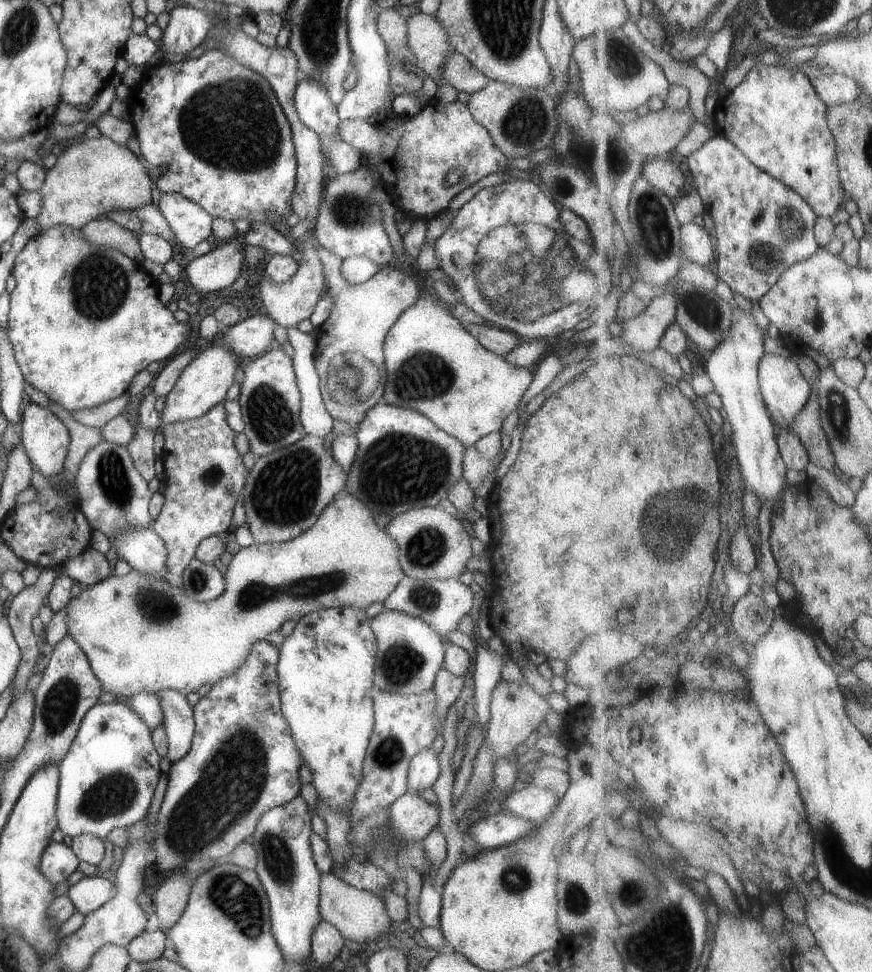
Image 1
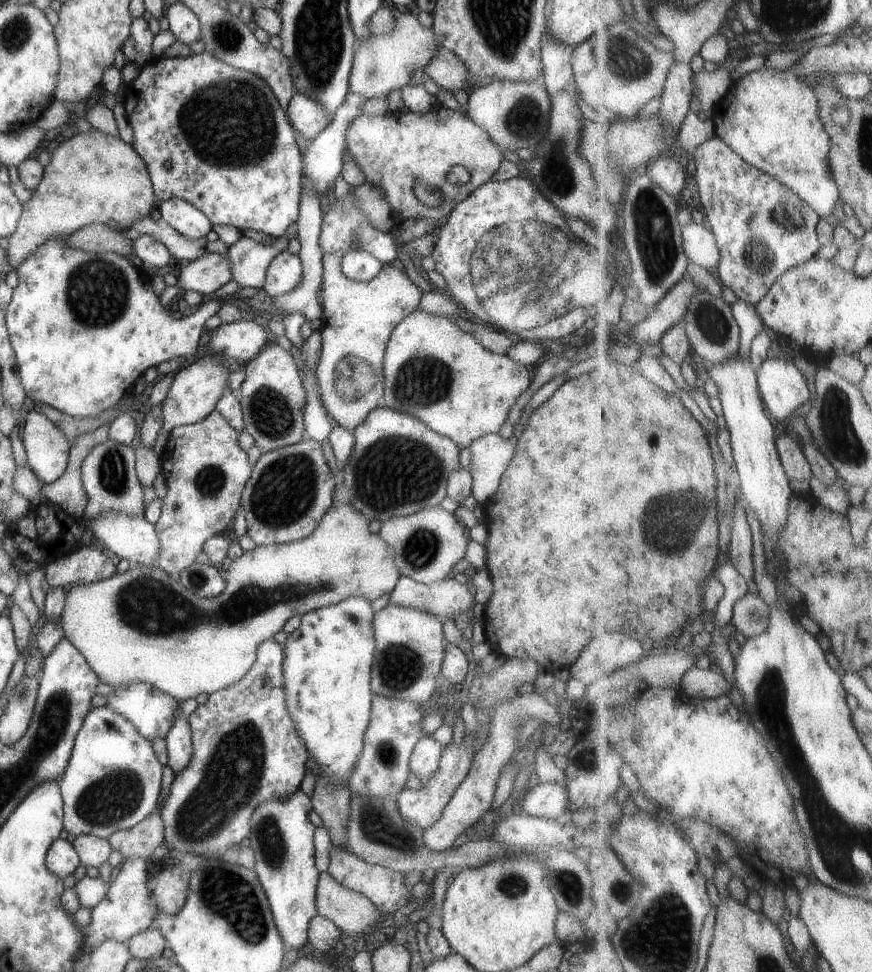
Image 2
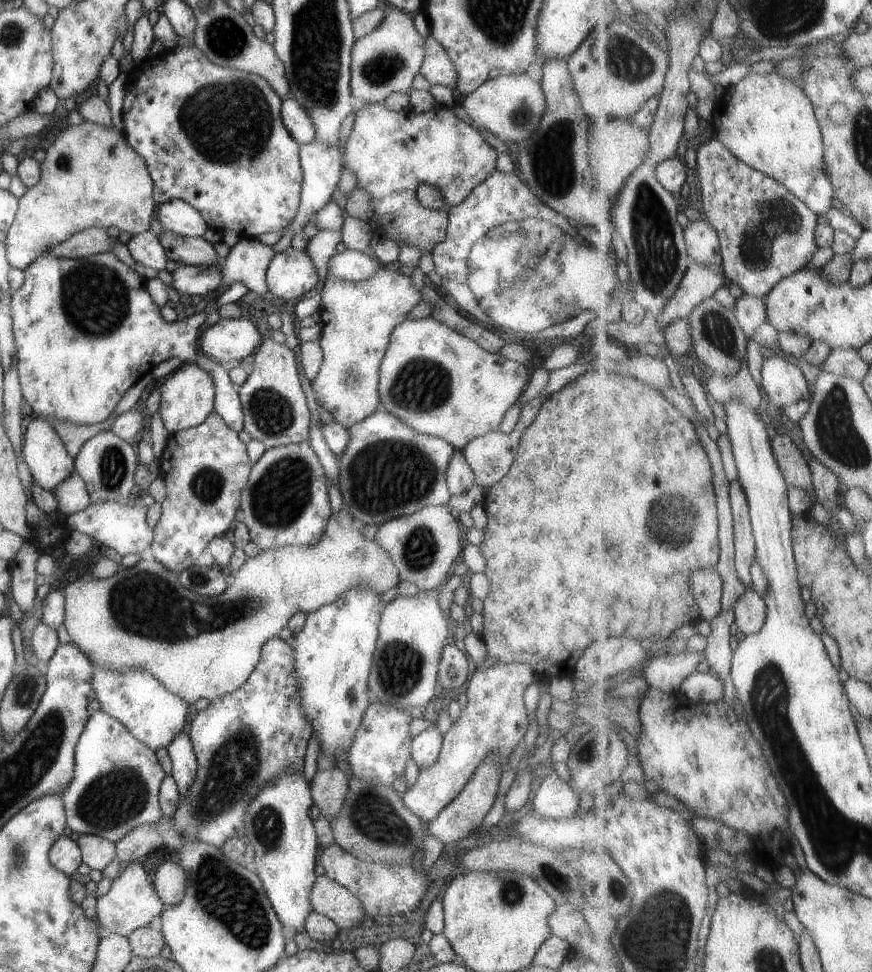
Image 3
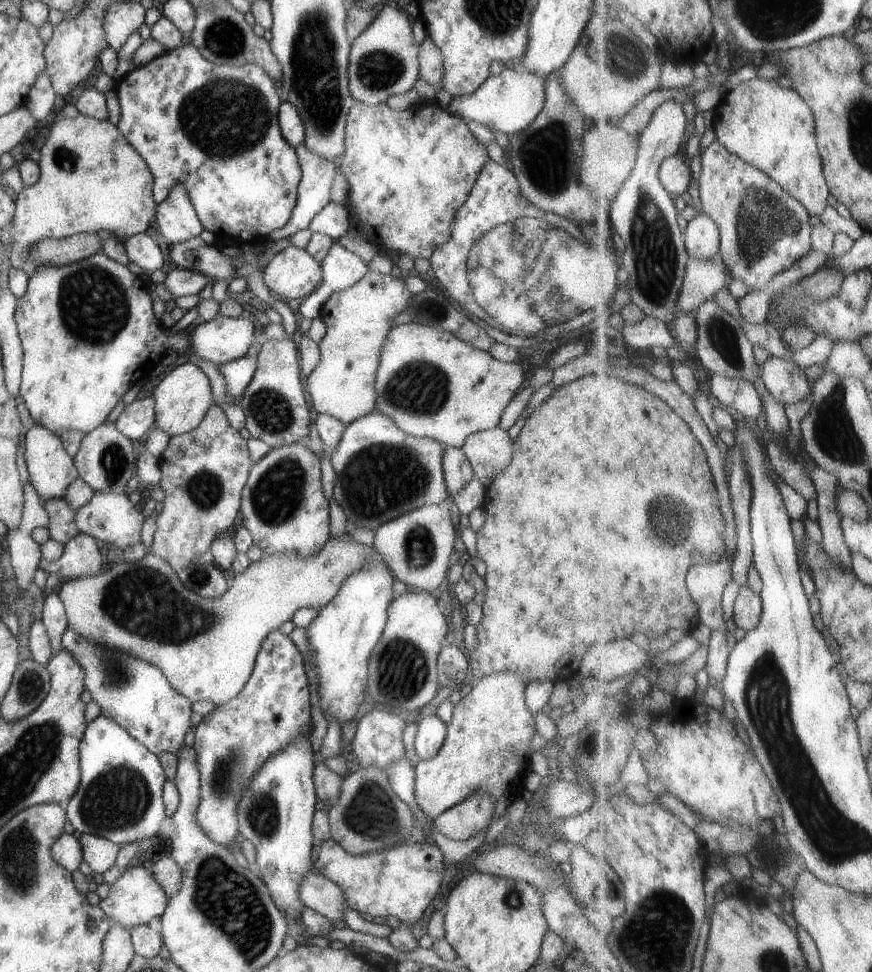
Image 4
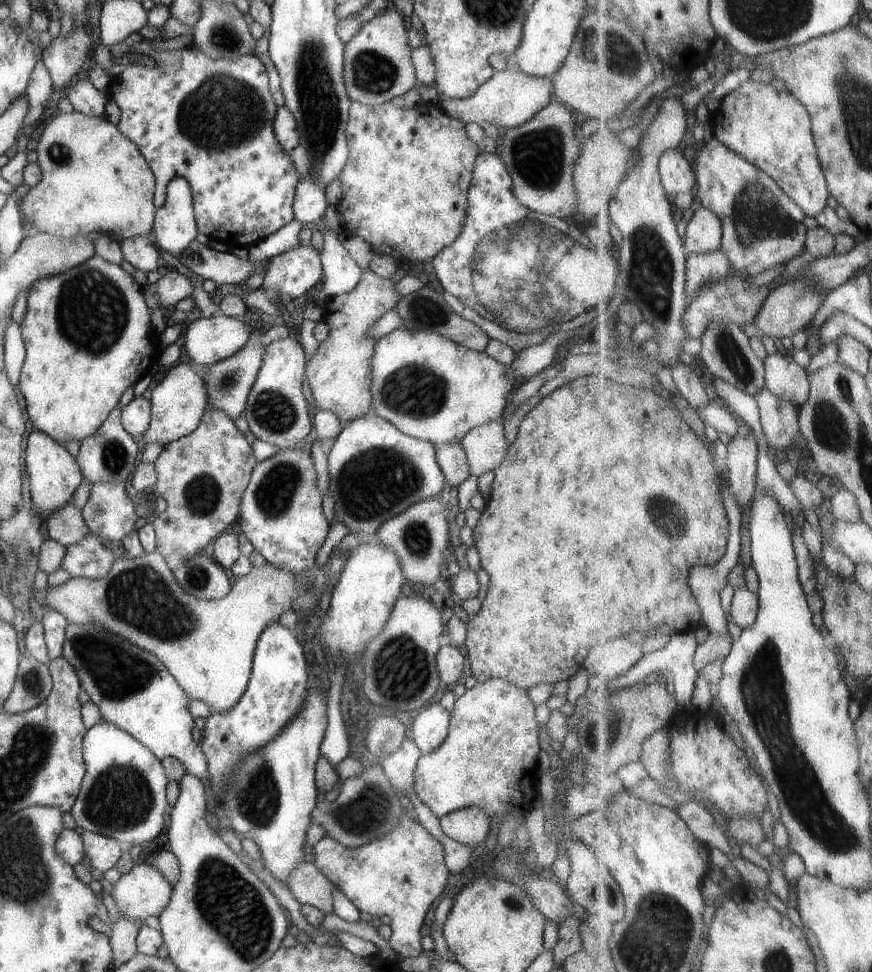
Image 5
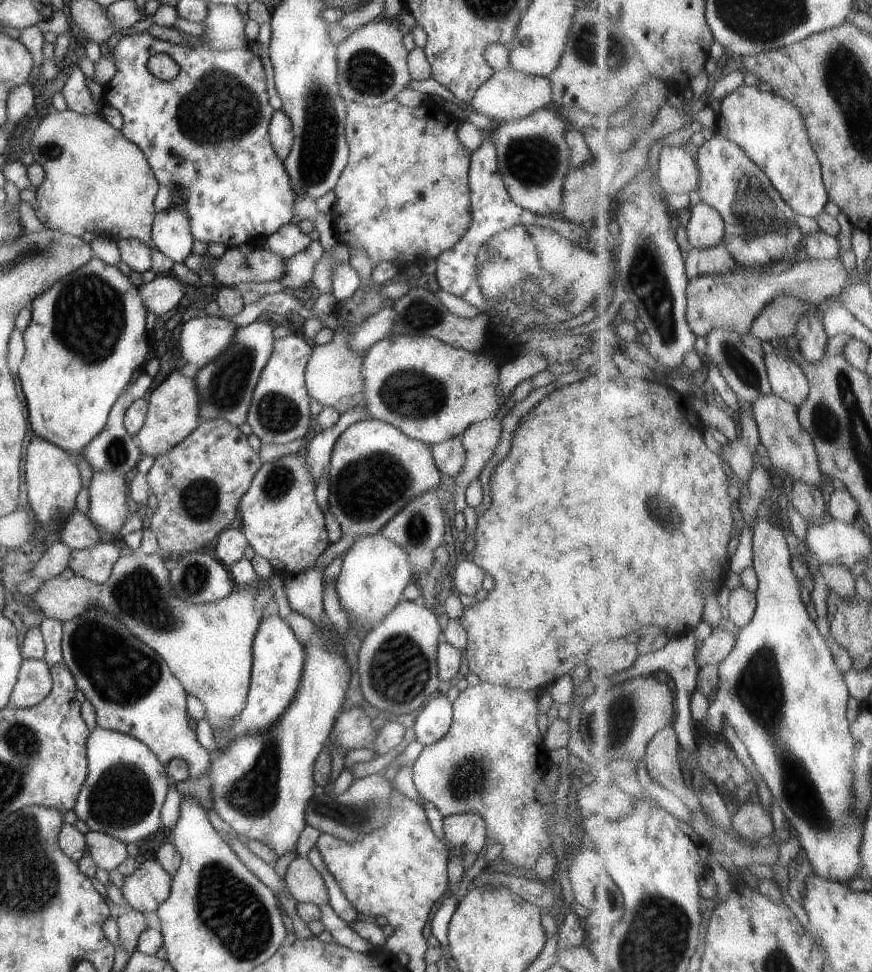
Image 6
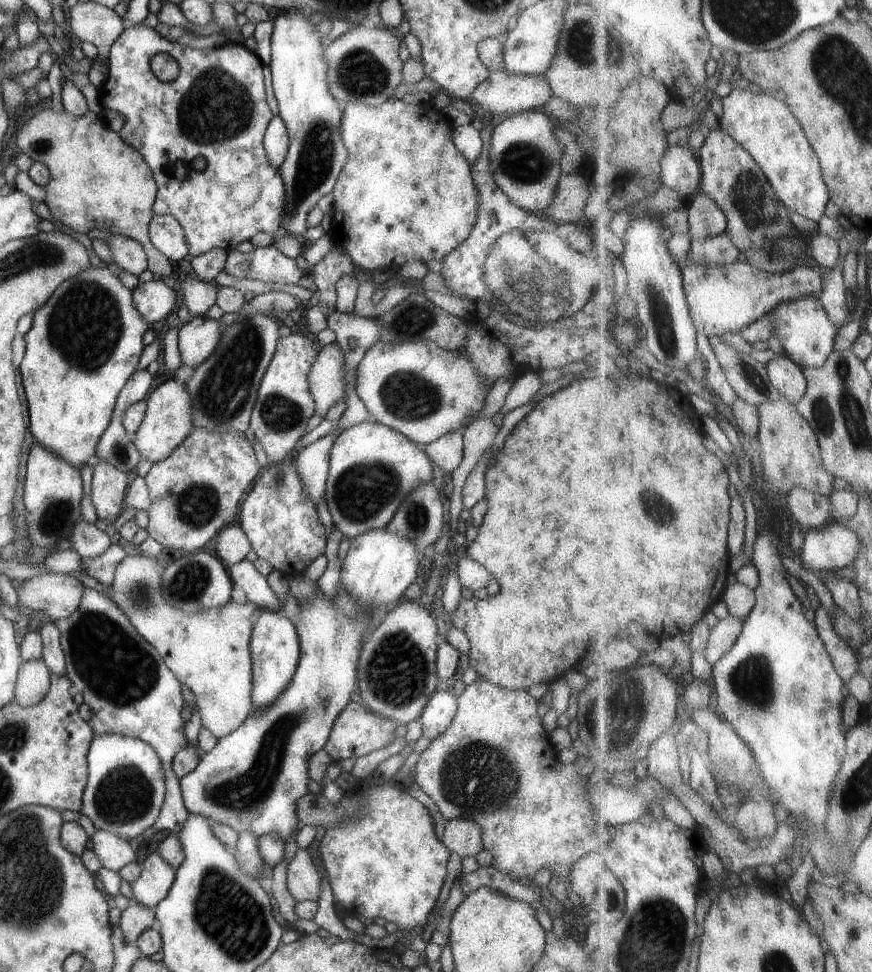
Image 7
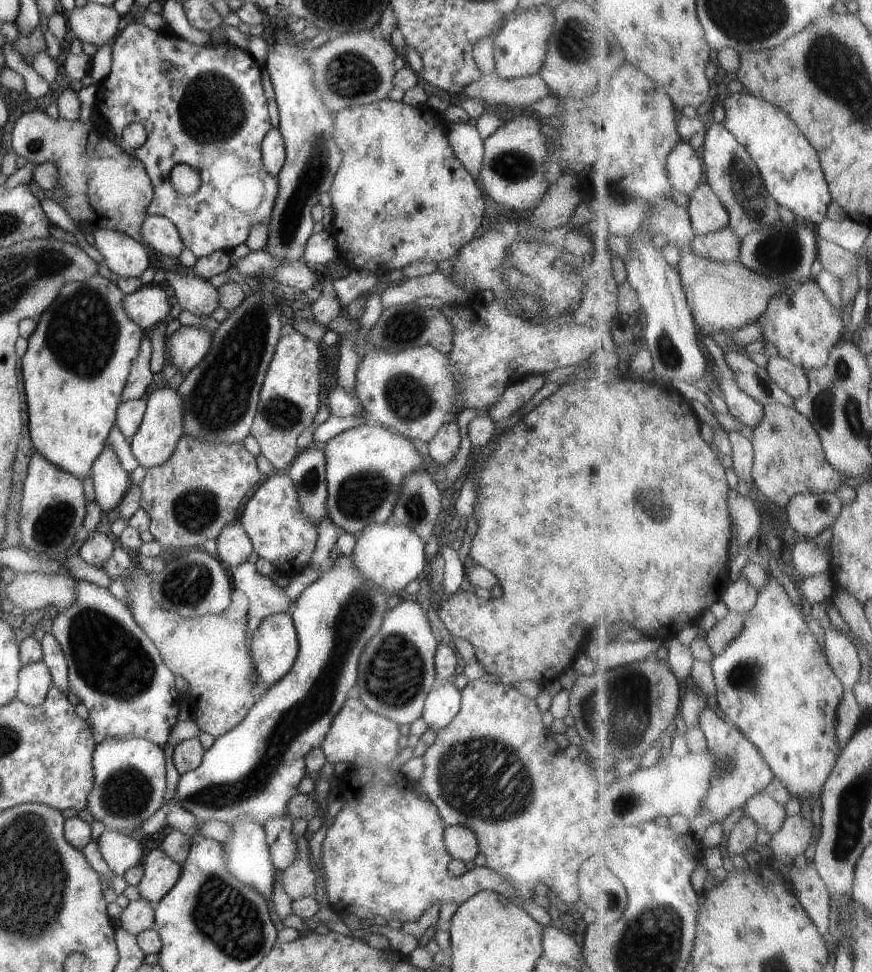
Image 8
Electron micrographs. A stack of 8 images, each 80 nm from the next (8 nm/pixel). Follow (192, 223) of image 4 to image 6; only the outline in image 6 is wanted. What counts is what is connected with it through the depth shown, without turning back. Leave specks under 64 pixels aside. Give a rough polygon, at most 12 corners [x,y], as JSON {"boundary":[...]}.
{"boundary":[[183,206],[155,213],[158,252],[184,263],[193,238]]}

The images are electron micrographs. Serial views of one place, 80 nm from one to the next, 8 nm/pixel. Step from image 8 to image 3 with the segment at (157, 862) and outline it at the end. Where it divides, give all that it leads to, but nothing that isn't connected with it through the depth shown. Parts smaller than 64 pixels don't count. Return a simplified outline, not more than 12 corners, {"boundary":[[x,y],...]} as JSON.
{"boundary":[[137,860],[96,898],[100,940],[127,938],[165,908]]}

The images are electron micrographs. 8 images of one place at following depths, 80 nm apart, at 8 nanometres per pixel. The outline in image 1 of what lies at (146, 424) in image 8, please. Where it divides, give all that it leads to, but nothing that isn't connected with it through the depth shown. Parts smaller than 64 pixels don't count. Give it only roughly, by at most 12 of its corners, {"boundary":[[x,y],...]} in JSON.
{"boundary":[[222,344],[196,354],[164,396],[161,424],[194,419],[239,378]]}

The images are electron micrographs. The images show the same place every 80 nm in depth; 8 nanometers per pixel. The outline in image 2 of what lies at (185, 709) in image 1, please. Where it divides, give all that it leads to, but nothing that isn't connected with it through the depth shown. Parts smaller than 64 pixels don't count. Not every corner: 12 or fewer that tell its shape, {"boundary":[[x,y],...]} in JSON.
{"boundary":[[180,708],[164,736],[174,774],[192,753],[190,724]]}

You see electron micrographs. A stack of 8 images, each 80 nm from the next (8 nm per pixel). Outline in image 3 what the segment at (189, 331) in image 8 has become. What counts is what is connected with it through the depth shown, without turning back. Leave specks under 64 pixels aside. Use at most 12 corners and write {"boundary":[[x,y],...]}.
{"boundary":[[219,319],[199,348],[217,362],[243,360],[263,341],[247,319]]}

